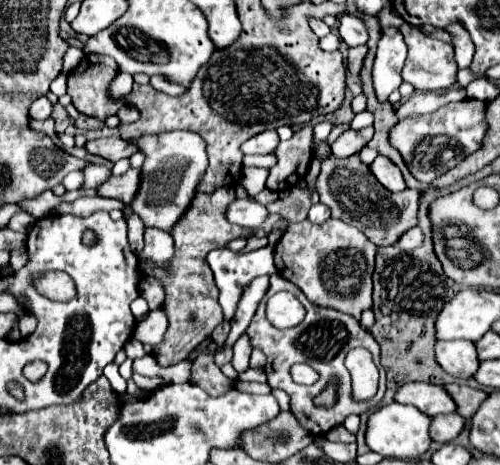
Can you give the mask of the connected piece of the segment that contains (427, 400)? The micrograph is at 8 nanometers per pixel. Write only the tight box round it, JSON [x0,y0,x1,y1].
[395,383,455,417]

